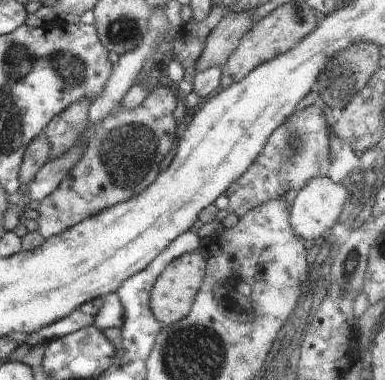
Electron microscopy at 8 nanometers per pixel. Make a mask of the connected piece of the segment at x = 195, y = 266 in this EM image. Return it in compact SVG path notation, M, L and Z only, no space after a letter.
M189 252L175 258L158 276L150 295L152 314L163 326L171 325L188 316L196 293L200 290L206 274L207 260L200 252Z

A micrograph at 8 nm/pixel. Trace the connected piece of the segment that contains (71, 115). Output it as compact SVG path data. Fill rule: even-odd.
M80 100L65 108L45 126L42 133L50 142L50 159L68 152L89 124L89 106L92 100Z

